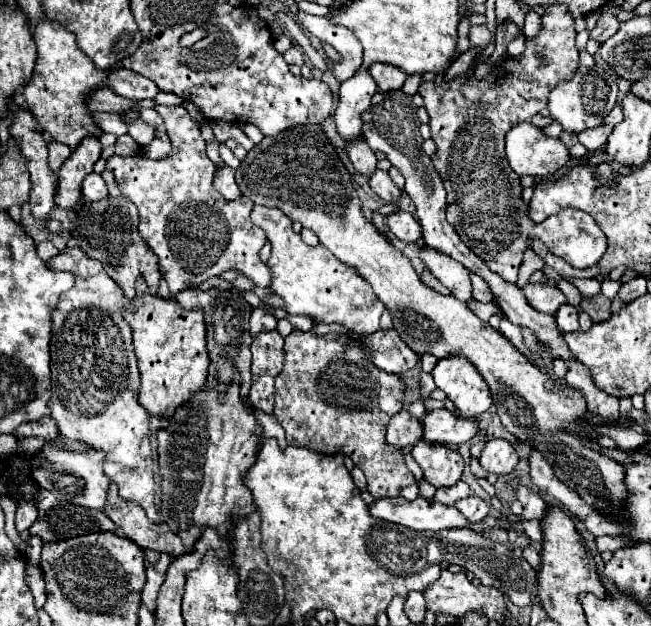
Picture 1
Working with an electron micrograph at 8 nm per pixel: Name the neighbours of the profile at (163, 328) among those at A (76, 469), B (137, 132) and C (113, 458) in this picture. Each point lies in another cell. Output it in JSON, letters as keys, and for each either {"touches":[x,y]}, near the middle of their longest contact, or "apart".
{"A":"apart","B":"apart","C":{"touches":[135,355]}}

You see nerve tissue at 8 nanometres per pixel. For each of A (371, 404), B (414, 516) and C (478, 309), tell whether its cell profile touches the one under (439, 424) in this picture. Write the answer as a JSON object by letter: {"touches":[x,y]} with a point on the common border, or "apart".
{"A":"apart","B":"apart","C":"apart"}

